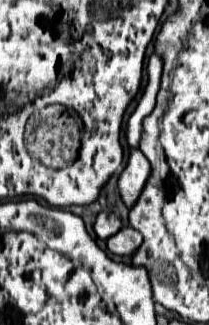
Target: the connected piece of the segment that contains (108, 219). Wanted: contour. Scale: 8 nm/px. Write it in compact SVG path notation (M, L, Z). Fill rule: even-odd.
M101 211L101 213L97 215L95 233L97 233L99 239L113 237L119 229L123 229L123 223L121 223L121 217L119 217L115 211Z

